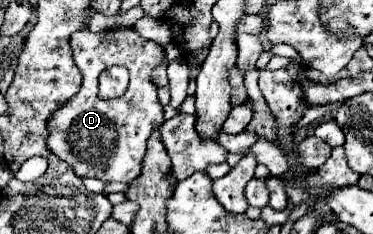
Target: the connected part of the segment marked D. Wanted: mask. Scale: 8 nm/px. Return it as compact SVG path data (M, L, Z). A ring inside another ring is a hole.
M120 27L120 29L110 29L110 31L100 31L100 33L92 33L90 29L80 29L70 35L70 49L72 49L74 63L80 69L84 81L82 81L80 91L50 115L50 119L46 123L48 125L48 137L46 137L48 151L52 151L58 159L68 161L68 165L72 165L76 175L82 179L96 177L96 179L128 183L140 175L142 157L146 153L146 141L148 141L152 129L156 129L158 125L164 123L162 105L156 97L158 87L152 83L152 71L164 61L164 49L156 41L144 39L132 27ZM110 65L126 67L130 71L130 85L122 97L104 101L104 99L98 99L98 75Z

